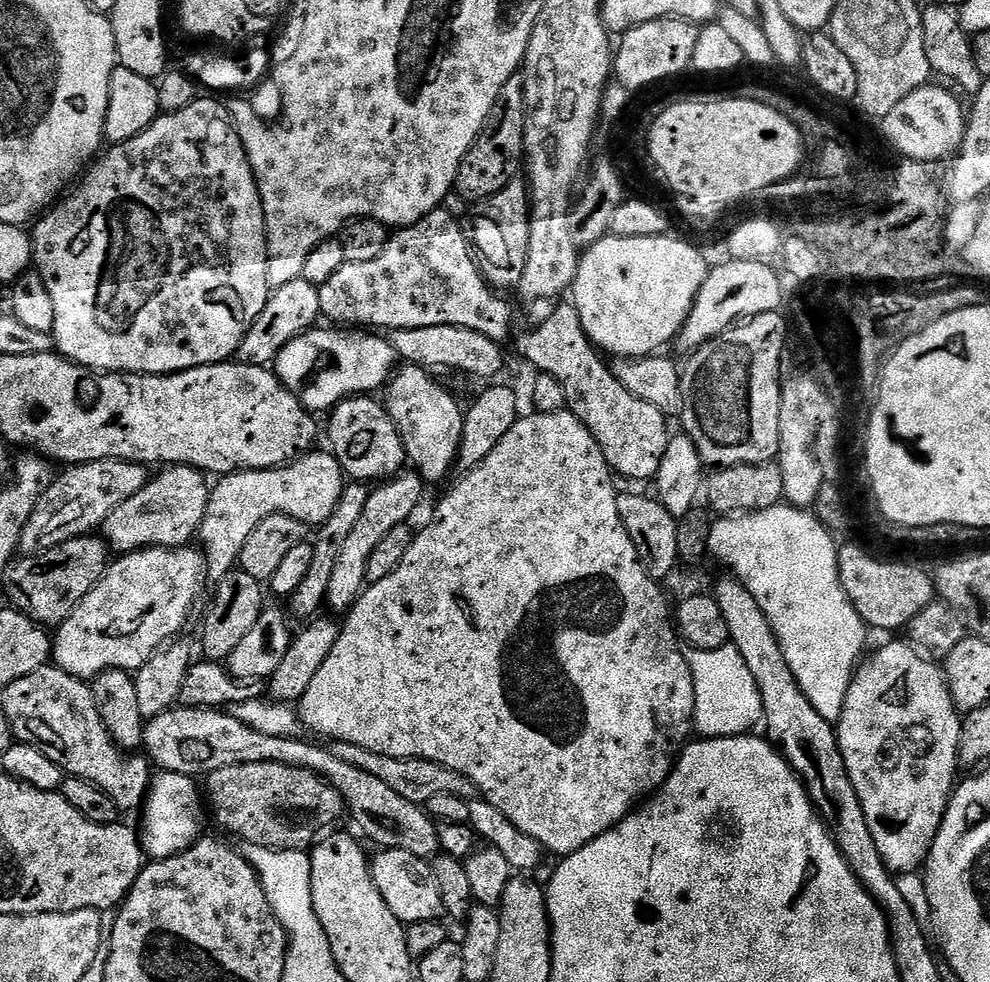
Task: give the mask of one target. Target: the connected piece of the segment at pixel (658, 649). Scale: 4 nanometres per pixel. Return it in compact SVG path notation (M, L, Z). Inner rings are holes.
M565 410L531 415L525 420L524 417L517 419L516 425L506 434L506 438L502 438L502 442L498 442L498 446L494 446L494 450L490 450L490 454L486 454L484 461L461 475L464 477L441 498L440 505L437 506L436 513L432 516L432 521L421 532L419 529L413 535L410 550L406 550L406 558L402 558L400 565L386 578L382 578L382 582L368 584L360 593L356 605L349 608L343 617L340 637L338 642L334 642L334 650L330 650L330 658L326 658L326 662L322 662L322 670L318 670L318 674L314 674L314 679L310 681L310 690L306 690L306 694L302 694L302 698L298 702L298 715L301 725L307 731L309 728L310 731L317 732L320 736L329 736L329 741L362 746L362 750L370 750L374 754L386 754L390 758L418 758L438 762L442 766L470 778L470 782L474 782L477 793L483 799L488 800L490 806L497 808L510 822L514 822L514 826L518 826L518 830L522 830L522 834L530 834L530 838L539 842L541 848L549 853L557 852L557 857L563 858L569 856L571 852L577 852L582 846L586 846L604 832L609 832L614 825L620 823L629 812L637 807L638 802L643 801L649 795L648 787L652 787L652 790L659 789L660 785L667 780L668 775L672 772L674 758L679 757L682 749L689 743L688 735L693 735L694 732L695 690L690 666L684 657L682 644L678 639L673 617L670 615L670 608L668 612L668 600L664 597L663 590L660 589L661 585L655 578L648 575L647 570L642 566L642 562L638 558L638 550L634 550L634 542L630 542L630 534L626 534L626 526L622 526L622 518L618 518L618 502L616 501L618 488L612 485L614 473L608 467L598 442L594 442L590 430L586 430L586 426L573 412ZM434 684L476 684L476 692L468 694L470 698L464 698L466 694L460 694L462 702L460 702L460 698L452 698L452 700L456 700L456 706L440 706L436 702L442 702L442 700L436 696L442 696L442 694L438 694L440 690L436 690ZM440 708L464 708L464 710L462 712L442 712Z

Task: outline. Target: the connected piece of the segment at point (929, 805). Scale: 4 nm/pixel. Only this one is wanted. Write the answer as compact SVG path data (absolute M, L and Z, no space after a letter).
M903 643L882 645L853 672L836 728L842 758L850 774L850 782L854 782L854 790L862 802L870 834L874 834L878 854L882 854L884 864L893 874L923 869L934 846L934 838L948 809L948 799L958 780L956 772L962 719L941 665L921 654L911 643Z

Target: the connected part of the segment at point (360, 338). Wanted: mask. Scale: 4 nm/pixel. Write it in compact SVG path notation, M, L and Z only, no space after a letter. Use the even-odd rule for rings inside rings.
M336 326L310 328L278 354L275 374L309 412L327 413L349 396L372 394L375 388L387 385L398 357L391 339L380 336L368 330L341 330Z

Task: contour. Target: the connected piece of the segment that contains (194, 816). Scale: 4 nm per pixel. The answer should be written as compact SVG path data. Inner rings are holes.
M160 772L153 777L142 808L142 830L138 832L141 848L149 859L165 860L177 856L201 839L200 828L206 810L201 789L199 792L196 784L193 777L173 772Z

